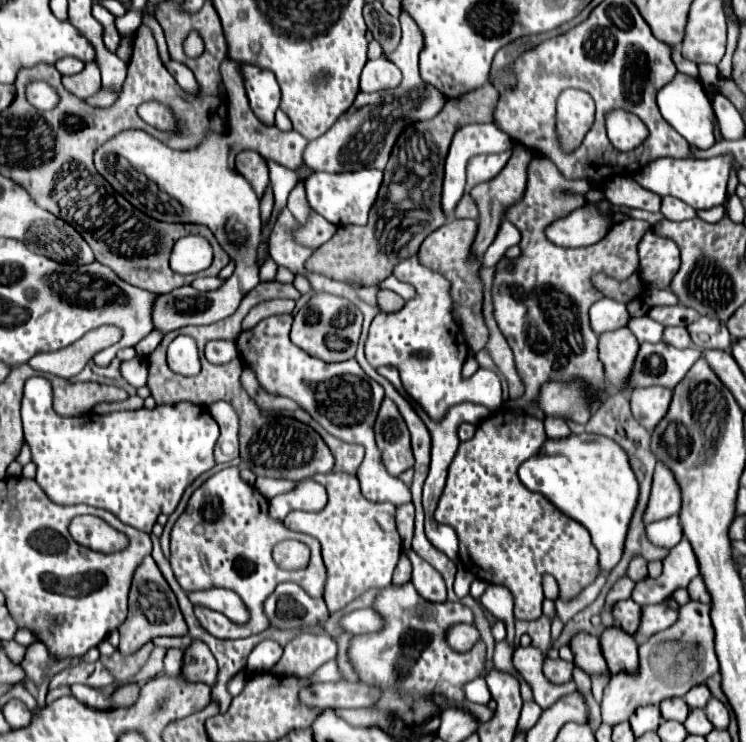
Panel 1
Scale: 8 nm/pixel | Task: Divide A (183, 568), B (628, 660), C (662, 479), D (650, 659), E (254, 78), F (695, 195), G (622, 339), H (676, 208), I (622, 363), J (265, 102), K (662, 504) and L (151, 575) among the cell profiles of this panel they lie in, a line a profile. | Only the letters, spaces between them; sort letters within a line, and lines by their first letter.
A
B
C K
D
E J
F
G I
H
L

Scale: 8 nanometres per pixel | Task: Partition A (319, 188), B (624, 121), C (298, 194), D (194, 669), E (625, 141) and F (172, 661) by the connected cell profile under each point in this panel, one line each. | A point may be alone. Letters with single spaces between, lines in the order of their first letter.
A
B E
C
D
F

